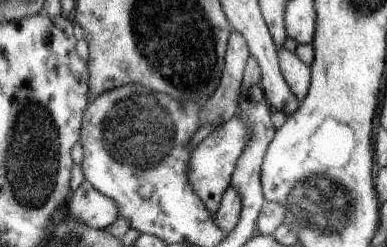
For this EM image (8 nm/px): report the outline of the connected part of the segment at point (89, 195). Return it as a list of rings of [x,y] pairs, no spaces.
[[[84,180],[64,207],[62,216],[73,221],[81,221],[93,229],[106,229],[121,218],[117,201],[99,193],[87,180]]]

